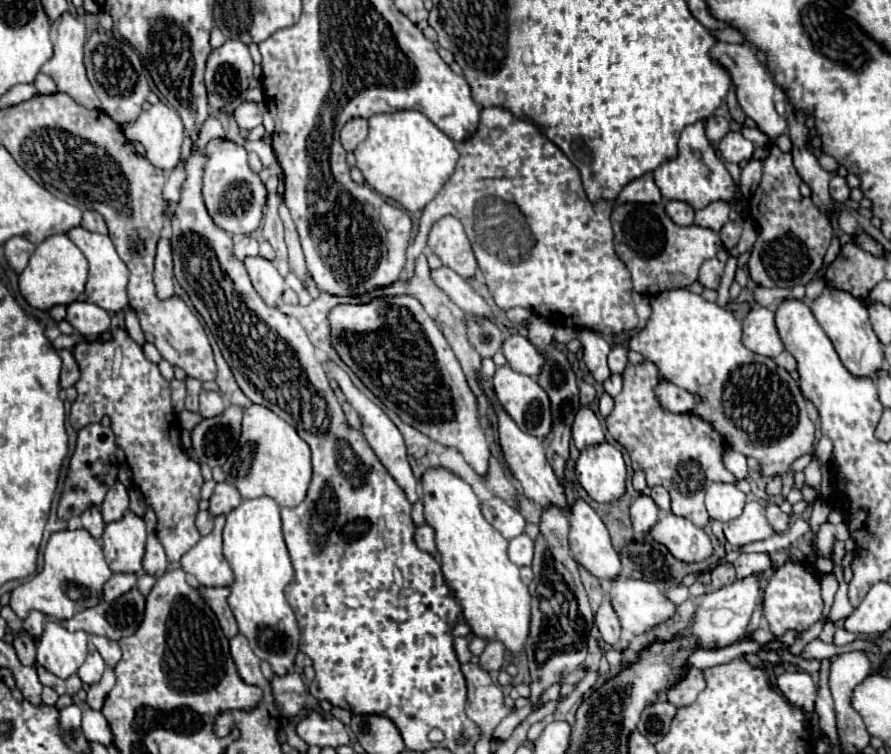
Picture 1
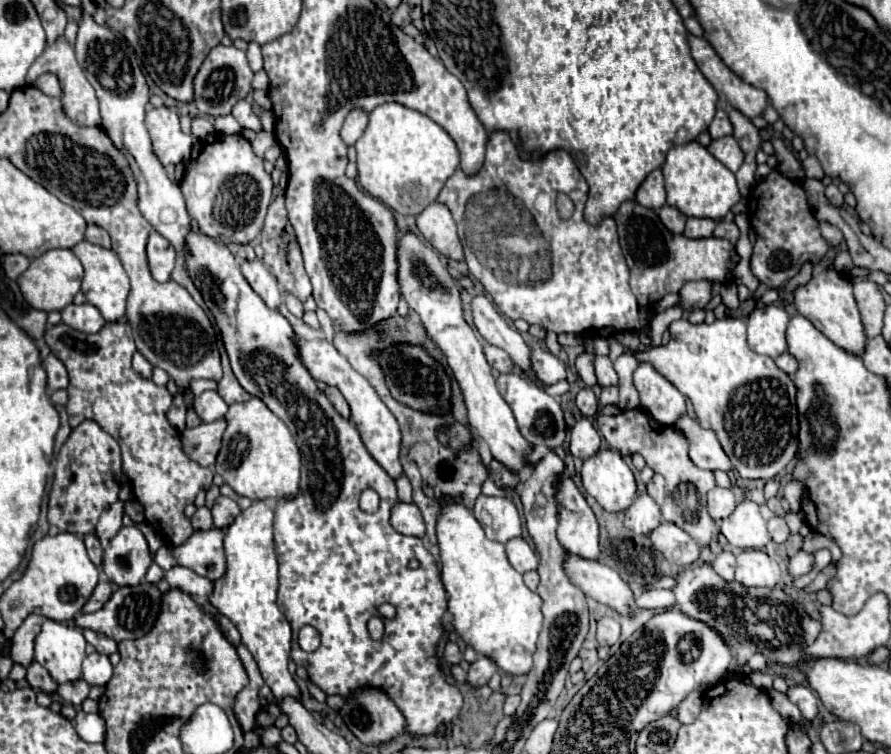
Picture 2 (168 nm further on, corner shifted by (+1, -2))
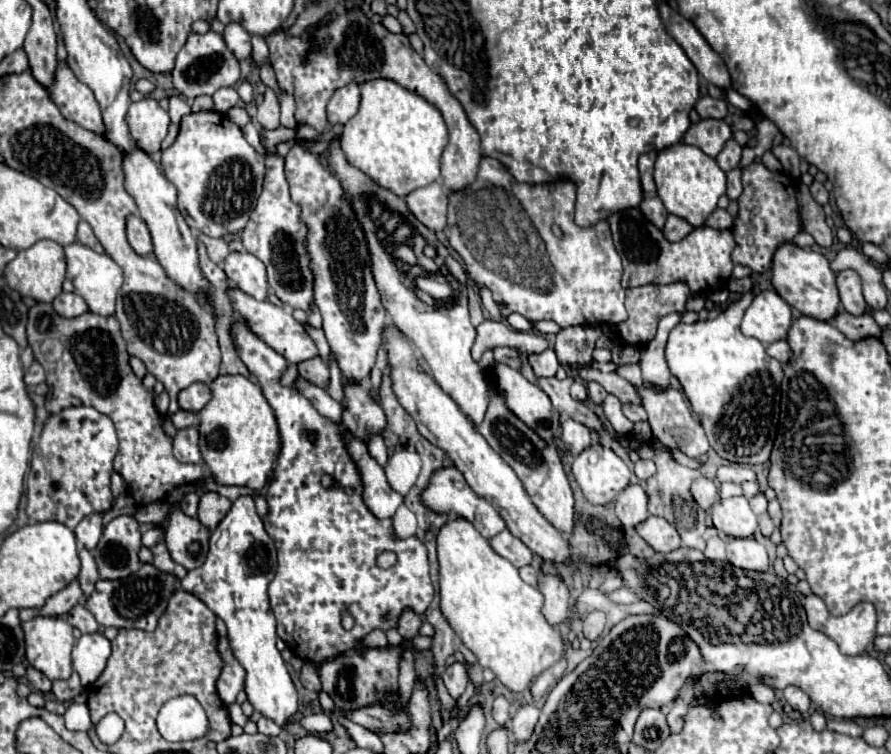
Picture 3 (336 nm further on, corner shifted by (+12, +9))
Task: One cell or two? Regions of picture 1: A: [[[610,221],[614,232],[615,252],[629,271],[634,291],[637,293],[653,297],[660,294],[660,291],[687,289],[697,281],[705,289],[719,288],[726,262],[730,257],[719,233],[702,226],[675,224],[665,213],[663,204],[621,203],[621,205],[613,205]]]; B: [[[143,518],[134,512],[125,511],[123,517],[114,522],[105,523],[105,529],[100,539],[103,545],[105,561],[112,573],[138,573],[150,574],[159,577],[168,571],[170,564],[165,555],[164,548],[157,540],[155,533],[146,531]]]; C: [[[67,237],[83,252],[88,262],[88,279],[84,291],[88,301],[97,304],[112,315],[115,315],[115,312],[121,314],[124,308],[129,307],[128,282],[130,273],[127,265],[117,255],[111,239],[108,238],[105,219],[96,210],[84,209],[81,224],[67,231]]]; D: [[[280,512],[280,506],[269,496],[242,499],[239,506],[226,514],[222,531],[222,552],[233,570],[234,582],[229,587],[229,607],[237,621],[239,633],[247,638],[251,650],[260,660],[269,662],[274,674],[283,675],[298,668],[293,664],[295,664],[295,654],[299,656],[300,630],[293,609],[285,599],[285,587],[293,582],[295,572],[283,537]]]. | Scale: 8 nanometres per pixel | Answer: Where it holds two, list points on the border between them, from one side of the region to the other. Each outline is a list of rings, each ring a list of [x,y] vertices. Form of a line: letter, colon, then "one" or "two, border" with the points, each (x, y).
A: two, border (723, 247), (699, 268), (698, 280)
B: two, border (148, 533), (145, 539), (144, 553), (141, 558), (142, 572)
C: two, border (80, 225), (91, 231), (107, 235)
D: one

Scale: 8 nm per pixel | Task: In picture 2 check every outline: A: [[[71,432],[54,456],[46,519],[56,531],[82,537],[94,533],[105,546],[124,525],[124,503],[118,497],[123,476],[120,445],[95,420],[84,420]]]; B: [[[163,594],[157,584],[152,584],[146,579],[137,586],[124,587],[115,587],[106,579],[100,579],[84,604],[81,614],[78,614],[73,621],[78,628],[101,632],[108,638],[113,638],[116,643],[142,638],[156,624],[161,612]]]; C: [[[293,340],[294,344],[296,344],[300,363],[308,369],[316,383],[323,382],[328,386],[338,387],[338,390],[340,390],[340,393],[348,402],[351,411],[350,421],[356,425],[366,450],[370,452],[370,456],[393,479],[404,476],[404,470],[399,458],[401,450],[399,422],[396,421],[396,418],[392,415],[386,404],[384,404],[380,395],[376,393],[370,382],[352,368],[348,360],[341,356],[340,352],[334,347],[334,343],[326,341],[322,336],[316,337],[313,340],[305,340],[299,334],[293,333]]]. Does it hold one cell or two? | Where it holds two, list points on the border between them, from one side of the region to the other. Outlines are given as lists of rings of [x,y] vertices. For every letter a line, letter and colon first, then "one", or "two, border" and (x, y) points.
A: two, border (118, 499), (99, 516), (94, 532)
B: two, border (115, 587), (107, 600), (96, 611), (81, 613)
C: one

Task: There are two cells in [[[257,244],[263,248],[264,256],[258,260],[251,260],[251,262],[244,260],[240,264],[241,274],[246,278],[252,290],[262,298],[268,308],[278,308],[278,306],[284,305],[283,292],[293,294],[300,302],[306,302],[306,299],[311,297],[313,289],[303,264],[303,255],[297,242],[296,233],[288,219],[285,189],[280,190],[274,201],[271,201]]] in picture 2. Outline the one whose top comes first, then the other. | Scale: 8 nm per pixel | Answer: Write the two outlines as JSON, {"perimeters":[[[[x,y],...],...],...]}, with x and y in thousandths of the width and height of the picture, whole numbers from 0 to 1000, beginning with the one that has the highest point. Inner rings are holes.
{"perimeters":[[[[320,251],[314,252],[308,267],[304,267],[288,324],[296,332],[296,340],[292,344],[315,377],[316,387],[329,390],[337,401],[343,401],[343,397],[349,394],[351,383],[340,350],[340,338],[333,321],[332,309],[330,309],[328,296],[323,290],[323,280],[320,273]]],[[[285,344],[282,347],[274,345],[269,350],[269,359],[283,385],[294,395],[301,408],[319,405],[315,377],[293,344]]]]}

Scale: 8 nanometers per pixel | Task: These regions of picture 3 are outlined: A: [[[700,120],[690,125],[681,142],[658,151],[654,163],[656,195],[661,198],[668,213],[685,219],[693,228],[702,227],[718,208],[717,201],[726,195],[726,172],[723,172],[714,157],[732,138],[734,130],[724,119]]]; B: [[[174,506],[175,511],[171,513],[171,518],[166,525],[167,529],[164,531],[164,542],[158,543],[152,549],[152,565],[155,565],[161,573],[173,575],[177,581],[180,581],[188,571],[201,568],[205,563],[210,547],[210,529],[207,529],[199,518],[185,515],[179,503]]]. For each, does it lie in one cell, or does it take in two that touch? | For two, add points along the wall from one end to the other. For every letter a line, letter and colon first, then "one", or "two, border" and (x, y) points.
A: two, border (682, 141), (697, 146), (713, 157)
B: two, border (164, 541), (169, 555), (188, 570)

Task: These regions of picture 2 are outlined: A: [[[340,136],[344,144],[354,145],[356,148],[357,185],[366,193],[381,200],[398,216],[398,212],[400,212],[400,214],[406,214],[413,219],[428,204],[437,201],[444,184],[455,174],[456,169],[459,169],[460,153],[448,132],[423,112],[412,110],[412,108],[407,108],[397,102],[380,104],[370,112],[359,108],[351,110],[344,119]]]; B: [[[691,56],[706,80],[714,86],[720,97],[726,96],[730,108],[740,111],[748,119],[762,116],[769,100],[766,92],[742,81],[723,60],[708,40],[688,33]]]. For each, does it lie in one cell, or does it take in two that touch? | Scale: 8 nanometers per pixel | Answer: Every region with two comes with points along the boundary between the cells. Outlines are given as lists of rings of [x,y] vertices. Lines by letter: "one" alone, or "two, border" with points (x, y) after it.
A: two, border (369, 112), (367, 124), (363, 132), (352, 144)
B: one

